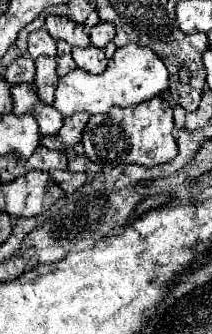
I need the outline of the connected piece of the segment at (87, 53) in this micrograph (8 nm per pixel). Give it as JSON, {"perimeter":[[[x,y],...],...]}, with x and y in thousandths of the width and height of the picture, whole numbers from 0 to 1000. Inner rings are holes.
{"perimeter":[[[354,141],[344,153],[335,153],[335,165],[344,165],[344,183],[354,183],[354,195],[373,201],[373,207],[392,207],[392,213],[420,213],[420,219],[486,219],[495,213],[495,201],[505,201],[505,177],[495,177],[495,159],[486,159],[486,147],[458,147],[458,141],[401,141],[401,147],[373,147],[373,141]]]}

